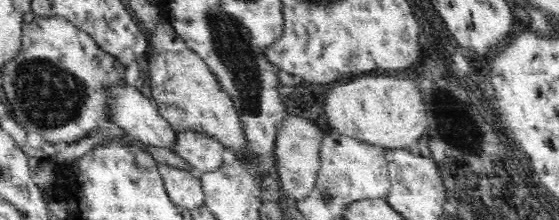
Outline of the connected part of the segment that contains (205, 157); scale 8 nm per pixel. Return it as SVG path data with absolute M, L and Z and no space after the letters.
M187 128L177 134L178 155L201 173L216 171L229 159L228 146L214 136Z

